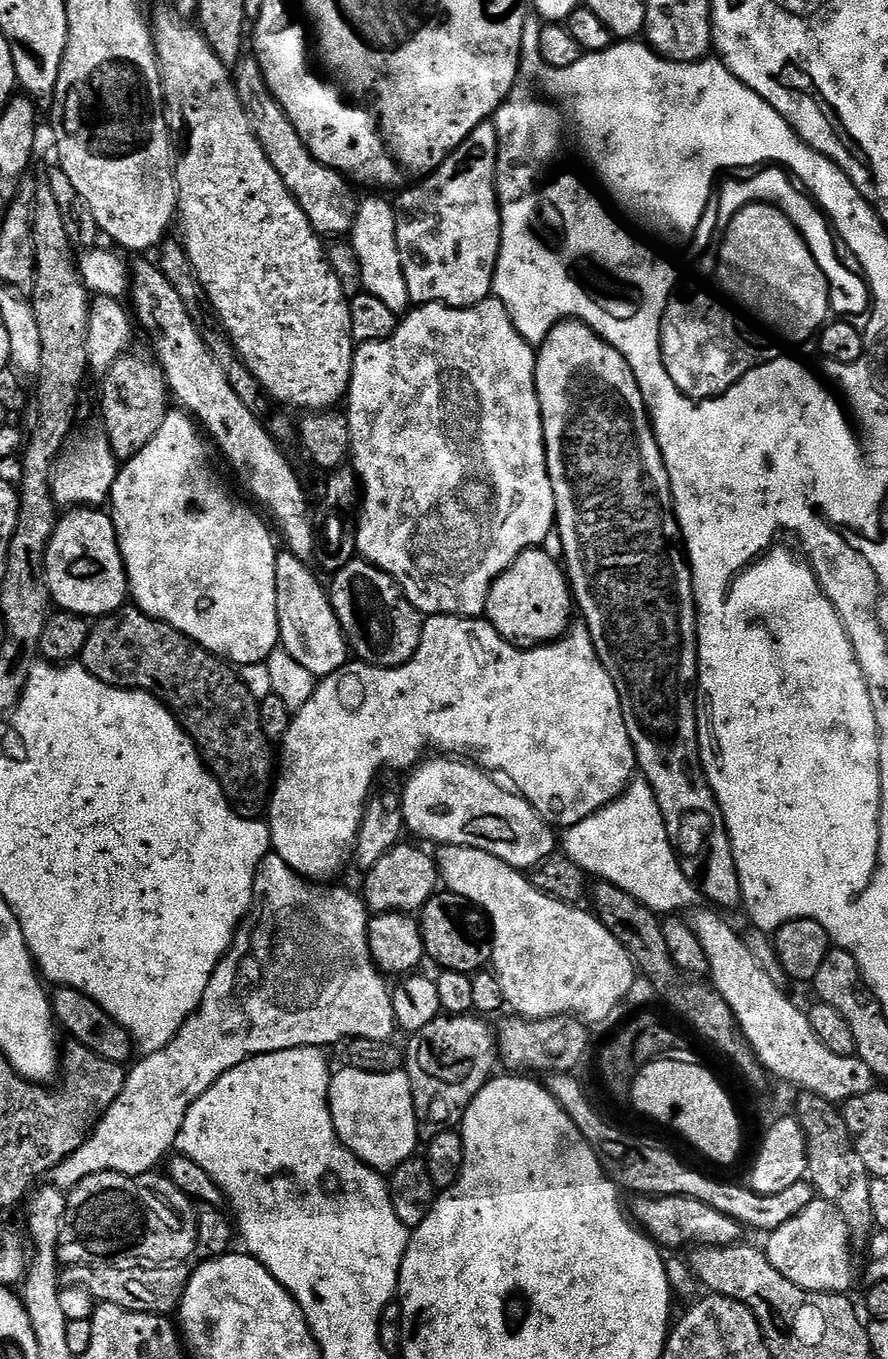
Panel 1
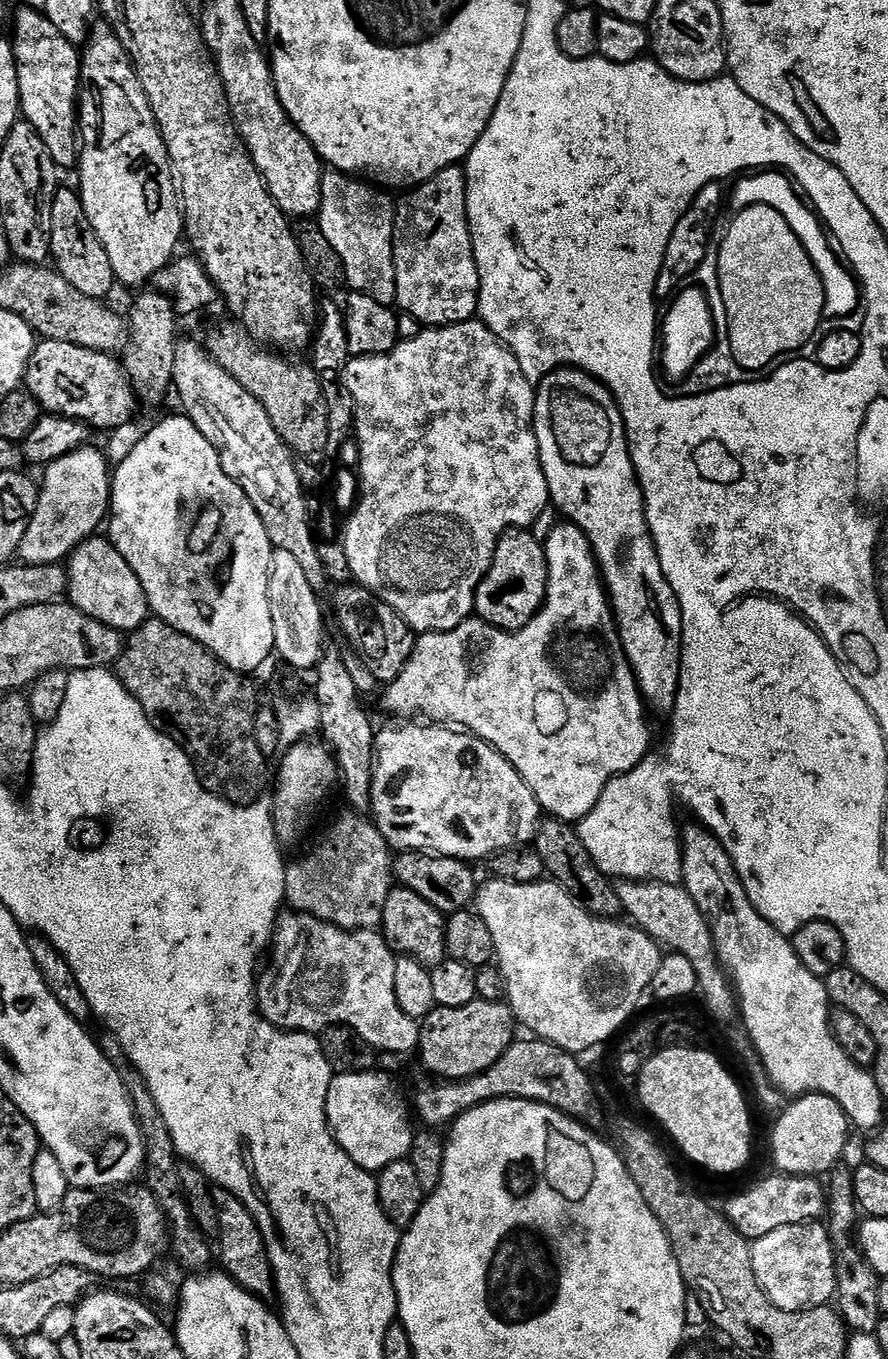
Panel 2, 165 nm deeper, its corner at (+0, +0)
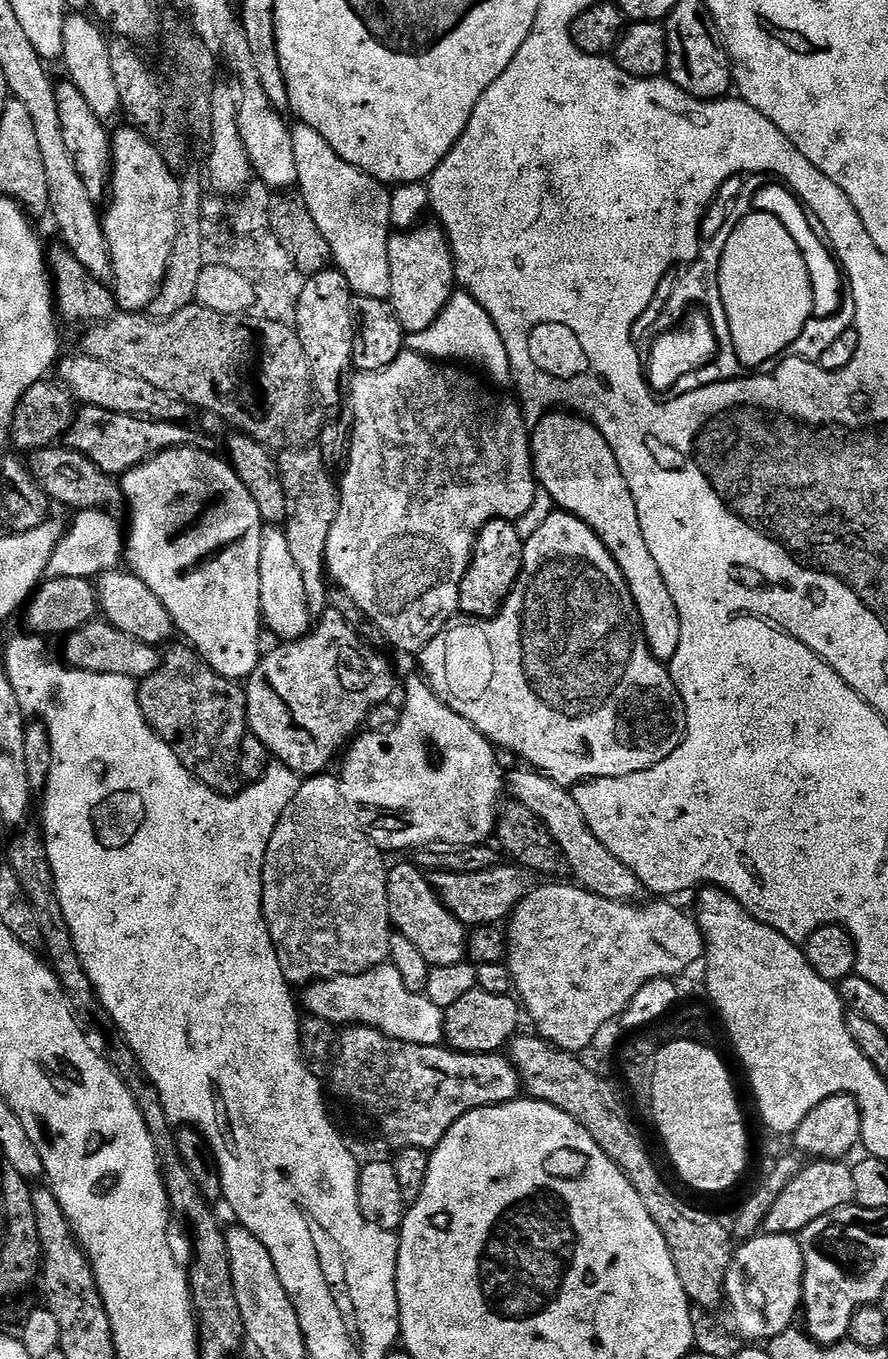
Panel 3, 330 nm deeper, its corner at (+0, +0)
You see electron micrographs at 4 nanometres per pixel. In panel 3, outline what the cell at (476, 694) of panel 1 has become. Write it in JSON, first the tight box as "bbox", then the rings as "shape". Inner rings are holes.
{"bbox":[418,510,686,786],"shape":[[[563,510],[552,511],[546,522],[524,541],[522,570],[499,612],[487,618],[470,616],[453,619],[420,651],[418,660],[421,668],[419,671],[424,679],[436,691],[437,698],[450,706],[450,710],[462,714],[462,718],[474,725],[497,749],[505,748],[506,751],[521,756],[525,765],[565,786],[575,786],[586,780],[625,776],[653,768],[655,764],[661,764],[667,756],[674,754],[674,750],[678,750],[678,746],[684,741],[686,706],[682,702],[682,694],[678,694],[678,686],[674,686],[671,671],[666,667],[665,661],[654,658],[646,642],[638,606],[634,606],[634,598],[622,570],[618,570],[614,558],[593,528]]]}

